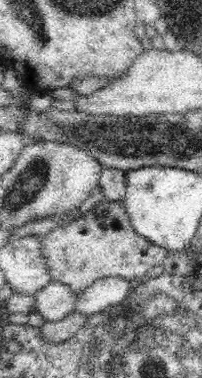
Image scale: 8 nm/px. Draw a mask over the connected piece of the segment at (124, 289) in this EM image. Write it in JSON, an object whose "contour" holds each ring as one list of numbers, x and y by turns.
{"contour":[[111,276,96,280,76,296,74,312,88,319,110,306,123,302,135,285,136,282,121,277]]}

